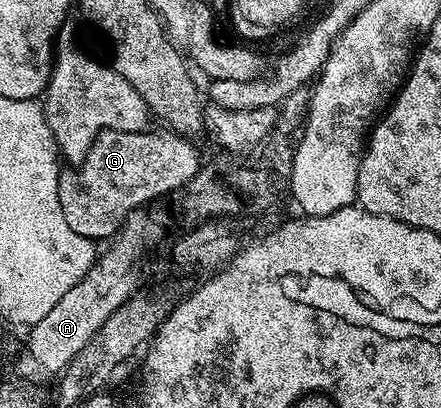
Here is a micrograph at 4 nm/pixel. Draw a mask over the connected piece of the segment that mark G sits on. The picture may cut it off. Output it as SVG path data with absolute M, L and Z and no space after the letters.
M155 128L138 132L118 132L103 130L96 137L96 143L90 152L75 168L68 168L61 173L58 184L58 200L62 204L62 216L66 216L66 224L78 232L78 236L86 236L93 240L111 239L124 224L124 219L134 210L147 207L147 202L155 198L171 195L181 190L186 183L200 171L202 157L192 147L189 139L167 129Z

